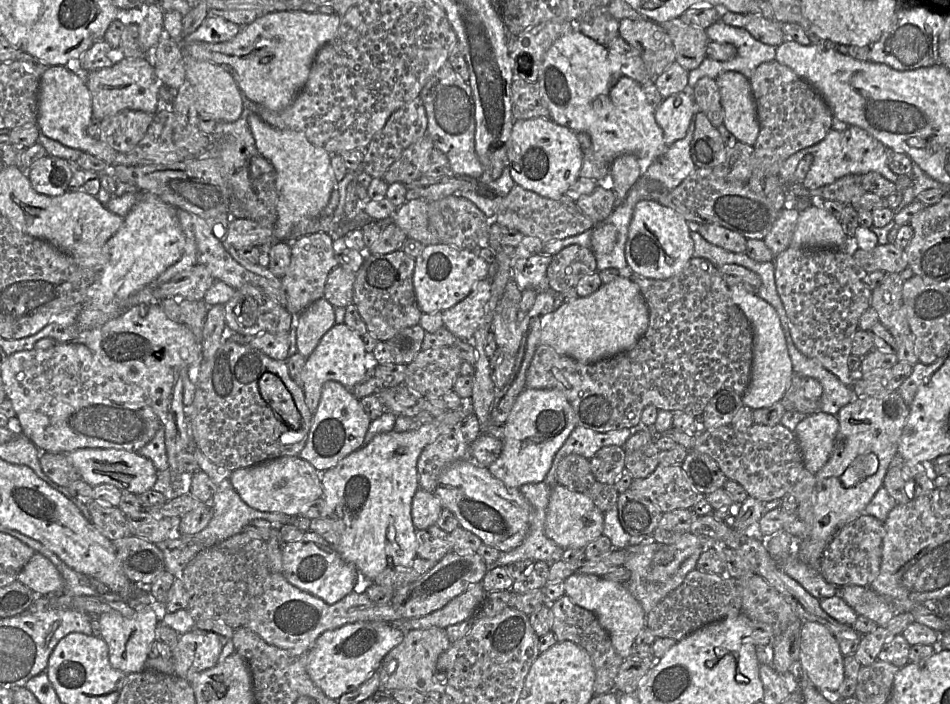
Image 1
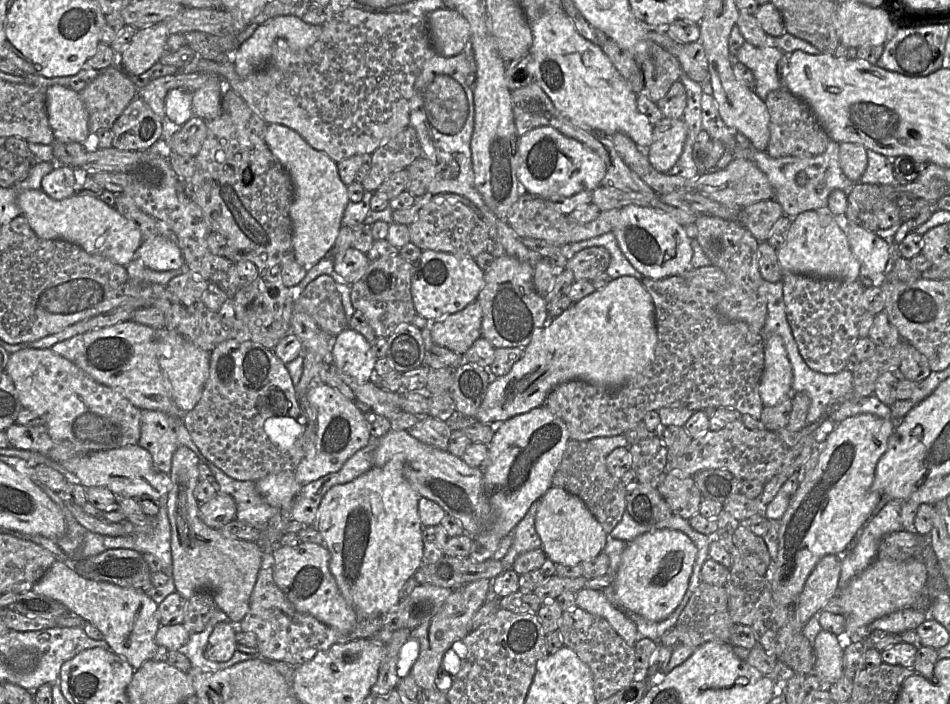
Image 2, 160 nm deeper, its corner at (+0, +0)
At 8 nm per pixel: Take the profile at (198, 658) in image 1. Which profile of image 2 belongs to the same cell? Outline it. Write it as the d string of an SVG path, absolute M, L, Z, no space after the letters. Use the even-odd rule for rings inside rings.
M232 622L216 624L208 639L205 650L206 658L214 662L230 660L237 650L236 631L237 626Z

